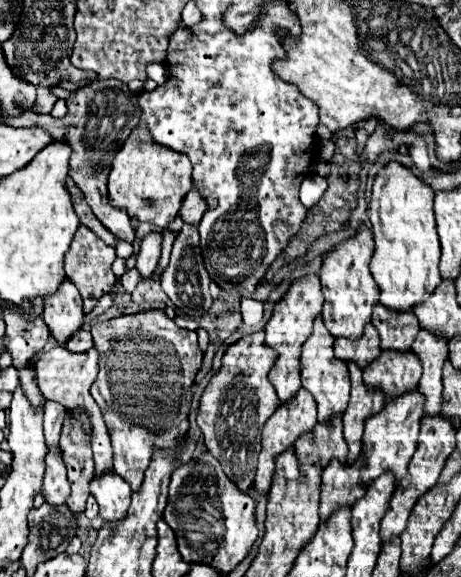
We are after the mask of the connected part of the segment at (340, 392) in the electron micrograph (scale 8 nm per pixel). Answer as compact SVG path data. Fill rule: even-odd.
M322 317L314 321L314 333L312 337L304 343L302 355L300 355L300 377L302 377L302 387L312 393L316 407L318 407L318 421L320 423L330 423L332 417L342 415L348 397L350 397L350 377L348 377L348 367L344 361L334 357L334 339L328 333L328 329L322 323Z

